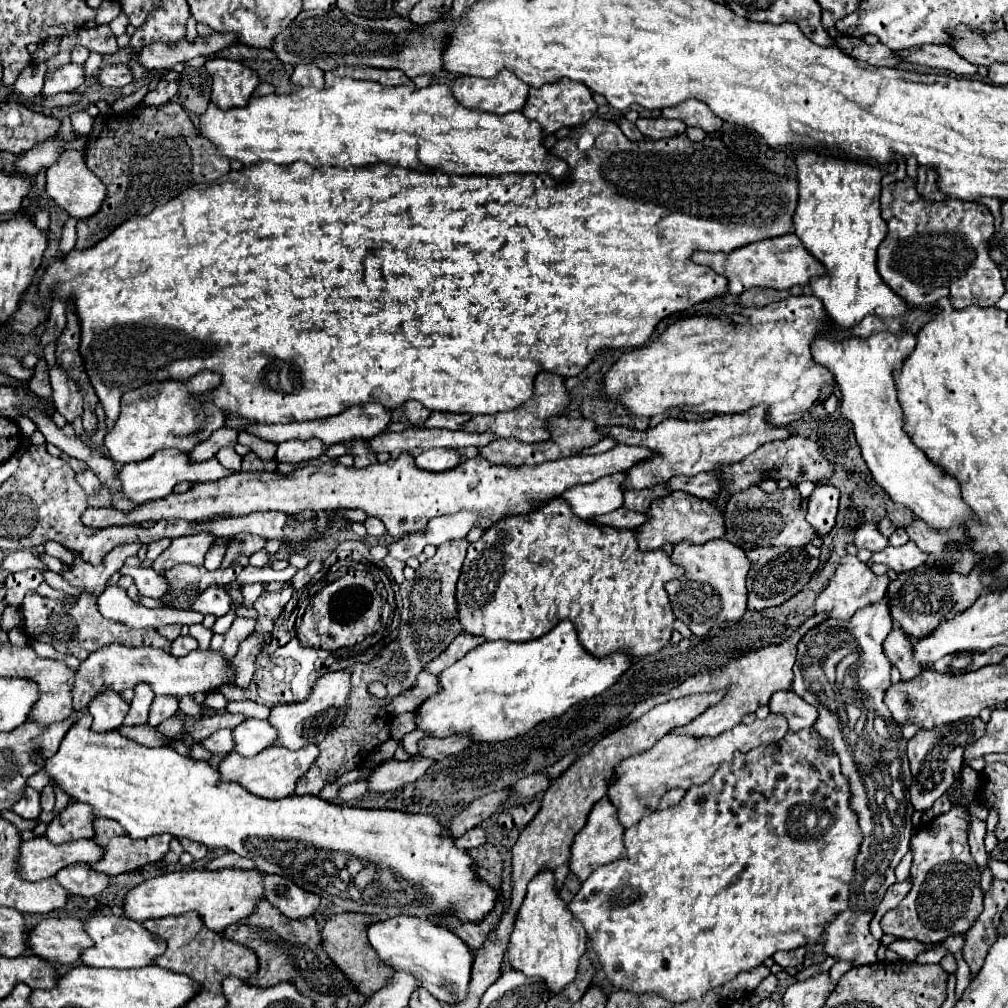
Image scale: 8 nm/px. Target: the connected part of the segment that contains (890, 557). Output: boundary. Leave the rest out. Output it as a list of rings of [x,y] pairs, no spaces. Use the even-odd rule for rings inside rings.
[[[908,541],[902,547],[886,547],[878,553],[872,555],[874,563],[884,563],[890,569],[894,569],[896,573],[904,573],[904,571],[912,571],[914,567],[922,565],[928,559],[926,553],[922,553],[914,541]]]

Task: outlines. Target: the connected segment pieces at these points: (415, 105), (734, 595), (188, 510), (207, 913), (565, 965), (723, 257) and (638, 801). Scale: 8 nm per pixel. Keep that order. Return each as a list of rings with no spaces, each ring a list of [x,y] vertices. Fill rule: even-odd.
[[[336,77],[334,79],[334,85],[328,87],[328,89],[320,89],[316,91],[314,87],[304,87],[304,89],[294,89],[290,93],[284,93],[284,95],[266,95],[266,97],[252,97],[248,101],[246,107],[236,107],[236,109],[228,109],[228,111],[222,111],[216,103],[210,103],[206,113],[200,115],[200,127],[198,127],[198,133],[208,139],[218,155],[222,157],[228,157],[228,159],[236,159],[240,163],[244,163],[246,167],[250,167],[250,159],[254,161],[270,161],[270,163],[276,163],[276,165],[290,165],[296,161],[302,161],[305,165],[310,165],[312,168],[326,167],[326,165],[332,165],[332,167],[362,167],[362,165],[376,165],[376,163],[394,163],[398,167],[408,167],[408,169],[440,169],[444,173],[456,173],[456,175],[502,175],[502,173],[548,173],[552,175],[554,179],[564,179],[566,173],[568,173],[568,163],[564,163],[562,159],[550,155],[544,145],[542,145],[542,131],[540,127],[536,127],[536,123],[528,121],[522,113],[506,113],[506,115],[494,115],[494,113],[488,113],[488,111],[480,111],[480,109],[470,109],[470,107],[464,107],[460,105],[460,101],[454,99],[452,91],[448,85],[442,85],[442,83],[432,83],[424,89],[416,89],[410,93],[408,87],[400,85],[400,87],[386,87],[386,85],[380,85],[376,81],[358,81],[358,79],[350,79],[350,77]]]
[[[714,539],[704,545],[690,545],[688,541],[682,541],[674,547],[672,559],[684,567],[684,575],[668,581],[666,591],[670,595],[674,617],[684,621],[694,635],[702,637],[718,623],[738,621],[744,617],[746,575],[750,561],[740,547],[728,543],[726,539]]]
[[[616,445],[614,449],[600,455],[574,455],[558,461],[548,461],[540,465],[494,465],[482,457],[466,459],[458,467],[430,473],[418,469],[410,453],[402,453],[396,459],[386,463],[374,463],[368,467],[344,467],[344,465],[304,465],[292,473],[234,473],[212,483],[194,483],[186,493],[172,493],[164,499],[148,501],[136,505],[130,513],[116,511],[112,507],[92,509],[88,507],[82,515],[86,527],[104,529],[112,525],[126,523],[146,523],[160,519],[186,519],[186,521],[204,521],[212,515],[230,515],[240,517],[248,513],[224,513],[224,511],[282,511],[282,513],[300,513],[306,509],[312,511],[336,511],[336,509],[362,509],[368,517],[376,517],[386,525],[386,531],[392,539],[404,535],[420,533],[426,529],[428,521],[440,515],[452,515],[458,511],[480,513],[482,519],[474,527],[488,529],[504,517],[524,515],[534,507],[560,497],[566,489],[574,485],[594,483],[600,477],[628,471],[636,463],[656,457],[656,451],[648,447],[634,445]]]
[[[224,867],[224,869],[202,869],[202,871],[176,871],[144,881],[134,887],[124,901],[126,917],[134,921],[160,919],[168,915],[184,915],[188,911],[198,911],[204,919],[206,927],[212,931],[224,931],[228,925],[250,917],[264,897],[264,881],[258,869],[240,869],[240,867]]]
[[[540,871],[530,883],[522,907],[516,913],[514,931],[510,935],[508,959],[518,971],[532,977],[542,977],[552,993],[562,991],[576,977],[580,955],[586,951],[586,931],[572,915],[570,907],[560,899],[554,873]]]
[[[782,235],[758,243],[750,243],[732,253],[704,253],[696,251],[694,261],[712,267],[716,273],[728,277],[730,295],[740,295],[750,287],[770,287],[770,289],[790,289],[794,285],[808,285],[814,275],[826,275],[826,267],[804,249],[802,241],[794,235]]]
[[[770,713],[766,719],[756,719],[752,725],[736,725],[730,731],[724,731],[720,737],[692,737],[692,735],[680,735],[680,733],[668,733],[664,735],[654,747],[640,755],[632,755],[624,759],[618,767],[618,779],[610,783],[608,797],[618,807],[618,817],[624,827],[636,825],[644,815],[650,815],[656,811],[660,797],[674,789],[690,789],[692,785],[704,783],[708,777],[714,775],[716,767],[722,761],[732,761],[734,751],[750,751],[752,747],[770,745],[780,741],[788,731],[786,717],[780,713]]]

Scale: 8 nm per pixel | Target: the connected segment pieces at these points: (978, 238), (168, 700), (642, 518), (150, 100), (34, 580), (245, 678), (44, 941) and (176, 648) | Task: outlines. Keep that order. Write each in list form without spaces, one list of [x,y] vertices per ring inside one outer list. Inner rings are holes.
[[[906,177],[904,181],[882,189],[880,211],[882,219],[888,223],[888,235],[878,247],[878,275],[908,305],[932,307],[938,299],[950,297],[950,303],[956,309],[966,309],[968,305],[994,307],[994,303],[1002,297],[1006,291],[1004,281],[996,263],[988,255],[988,239],[994,233],[994,219],[984,205],[960,199],[946,199],[938,203],[926,201],[916,191],[916,179]]]
[[[164,695],[164,697],[156,697],[152,707],[150,707],[150,719],[148,725],[156,727],[160,725],[164,719],[170,719],[174,713],[178,711],[178,699],[172,695]]]
[[[620,507],[620,511],[608,513],[604,515],[604,525],[614,525],[618,529],[628,529],[628,527],[640,527],[642,523],[646,523],[646,513],[638,513],[638,511],[626,511]]]
[[[158,81],[158,87],[154,91],[148,91],[148,95],[144,97],[142,103],[150,105],[164,105],[168,101],[172,101],[172,97],[178,93],[178,85],[176,81]]]
[[[26,569],[26,571],[10,573],[6,579],[6,603],[20,606],[24,595],[28,591],[34,591],[42,581],[44,581],[44,575],[38,569]]]
[[[254,633],[240,643],[238,653],[232,659],[232,663],[236,667],[236,685],[238,687],[246,687],[252,681],[254,661],[256,661],[258,653],[262,651],[262,647],[268,643],[270,643],[270,633]]]
[[[74,917],[44,919],[30,931],[28,941],[30,941],[30,949],[38,957],[56,965],[76,963],[82,951],[94,945],[90,935],[86,933],[84,921]]]
[[[190,635],[188,637],[178,637],[178,639],[174,639],[172,641],[172,655],[174,657],[182,657],[182,655],[188,655],[190,651],[194,651],[194,649],[198,649],[198,643],[196,643],[196,639],[192,639]]]

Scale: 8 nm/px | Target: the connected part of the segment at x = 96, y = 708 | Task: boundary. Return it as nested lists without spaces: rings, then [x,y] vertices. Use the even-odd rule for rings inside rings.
[[[106,691],[104,695],[98,695],[88,705],[88,711],[94,717],[92,731],[96,731],[96,733],[116,731],[124,723],[128,707],[130,705],[116,691]]]

